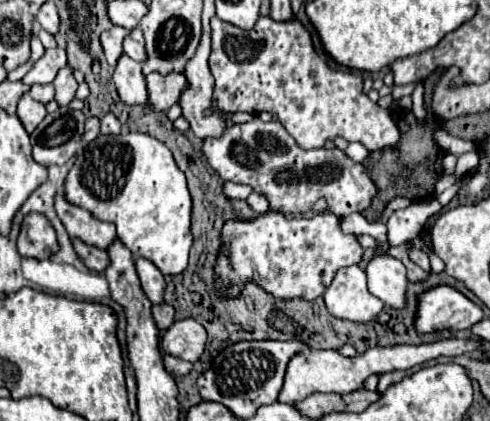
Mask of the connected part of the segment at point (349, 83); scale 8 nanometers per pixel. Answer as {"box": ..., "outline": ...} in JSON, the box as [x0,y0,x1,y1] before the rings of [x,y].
{"box":[209,17,399,151],"outline":[[[213,17],[211,37],[213,37],[213,49],[209,57],[209,67],[215,77],[213,101],[221,113],[237,113],[237,111],[247,111],[253,115],[261,111],[273,113],[287,129],[287,133],[303,149],[323,147],[325,141],[331,141],[335,137],[357,141],[365,145],[369,151],[381,151],[385,147],[397,145],[399,129],[391,119],[391,113],[387,109],[381,109],[377,103],[369,101],[369,97],[361,93],[363,79],[359,75],[335,71],[323,59],[319,59],[319,55],[313,51],[309,33],[303,29],[299,21],[277,23],[271,17],[259,17],[257,29],[243,31],[239,27],[233,27],[231,23]]]}

